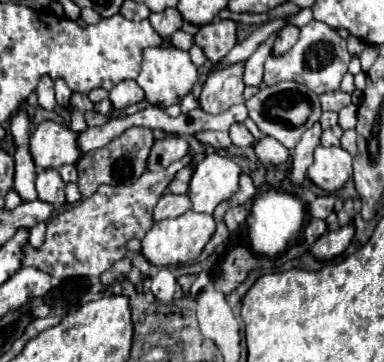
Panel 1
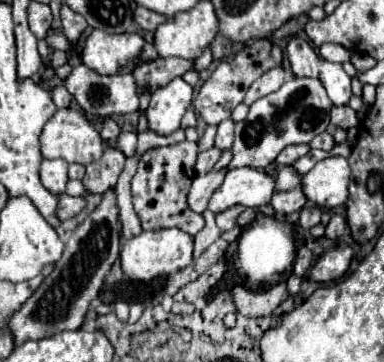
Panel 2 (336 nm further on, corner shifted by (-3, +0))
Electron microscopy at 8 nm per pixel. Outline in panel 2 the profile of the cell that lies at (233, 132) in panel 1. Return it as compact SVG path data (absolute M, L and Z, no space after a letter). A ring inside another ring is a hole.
M225 119L223 123L217 125L217 137L215 137L215 147L217 149L225 151L225 149L231 147L231 143L233 143L233 127L235 127L235 123L231 119Z

